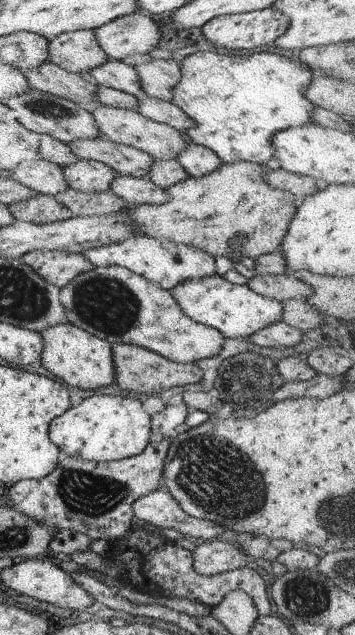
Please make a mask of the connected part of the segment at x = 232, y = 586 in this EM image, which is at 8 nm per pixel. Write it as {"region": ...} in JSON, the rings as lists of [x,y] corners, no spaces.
{"region":[[[134,518],[141,528],[129,529],[115,544],[109,548],[110,562],[123,568],[124,573],[117,577],[120,585],[128,585],[136,590],[150,593],[154,596],[168,596],[175,598],[189,598],[191,601],[200,602],[205,606],[216,607],[227,593],[243,591],[251,597],[255,608],[261,616],[269,616],[271,602],[265,589],[265,581],[255,569],[247,566],[227,571],[215,576],[200,575],[194,569],[193,552],[179,547],[175,542],[166,539],[161,534],[150,529],[147,524]]]}

